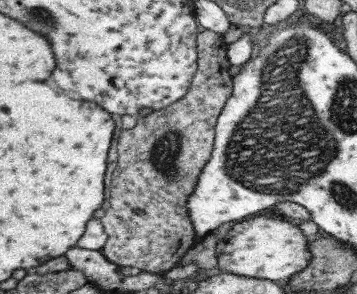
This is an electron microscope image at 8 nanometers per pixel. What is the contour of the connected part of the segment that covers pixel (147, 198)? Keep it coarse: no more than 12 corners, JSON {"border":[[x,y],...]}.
{"border":[[202,29],[187,96],[119,134],[101,251],[156,277],[198,243],[188,202],[233,96]]}

